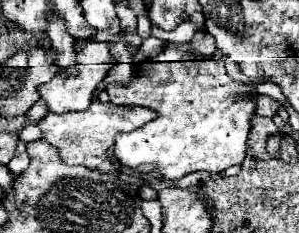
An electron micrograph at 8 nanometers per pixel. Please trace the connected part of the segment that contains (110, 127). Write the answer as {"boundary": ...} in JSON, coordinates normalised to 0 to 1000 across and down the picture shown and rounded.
{"boundary":[[[314,433],[301,468],[268,485],[161,485],[147,511],[127,519],[127,545],[140,554],[140,579],[161,614],[174,614],[194,648],[214,700],[227,708],[281,708],[341,742],[401,742],[415,734],[415,708],[381,691],[381,579],[415,562],[448,562],[488,528],[508,519],[508,502],[528,502],[508,468],[488,459],[448,459],[448,451],[375,451],[375,442],[334,442]]]}

